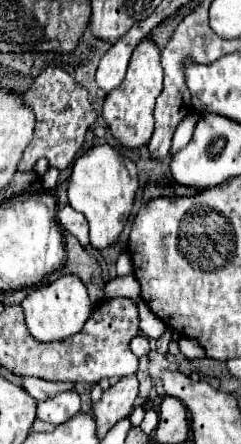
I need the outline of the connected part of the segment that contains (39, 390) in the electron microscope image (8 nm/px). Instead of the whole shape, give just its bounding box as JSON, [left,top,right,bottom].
[20,377,74,401]

